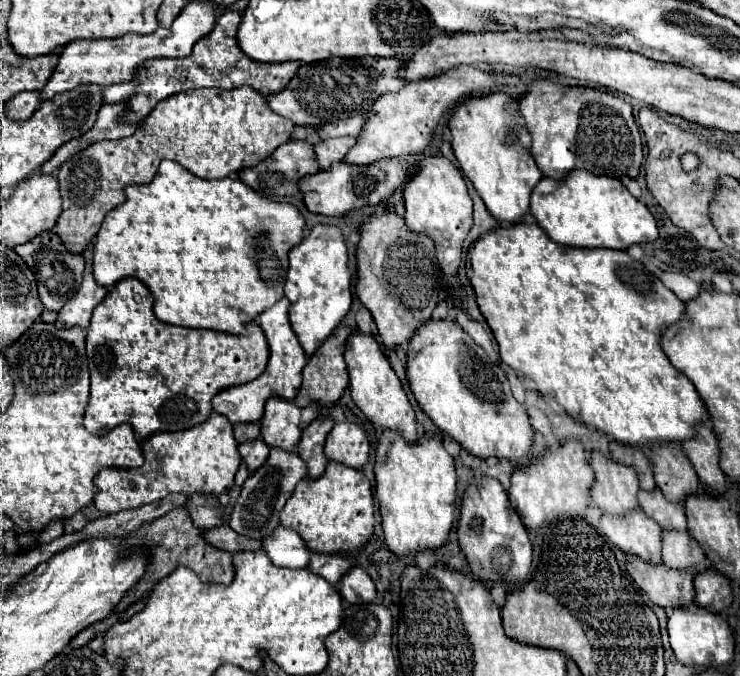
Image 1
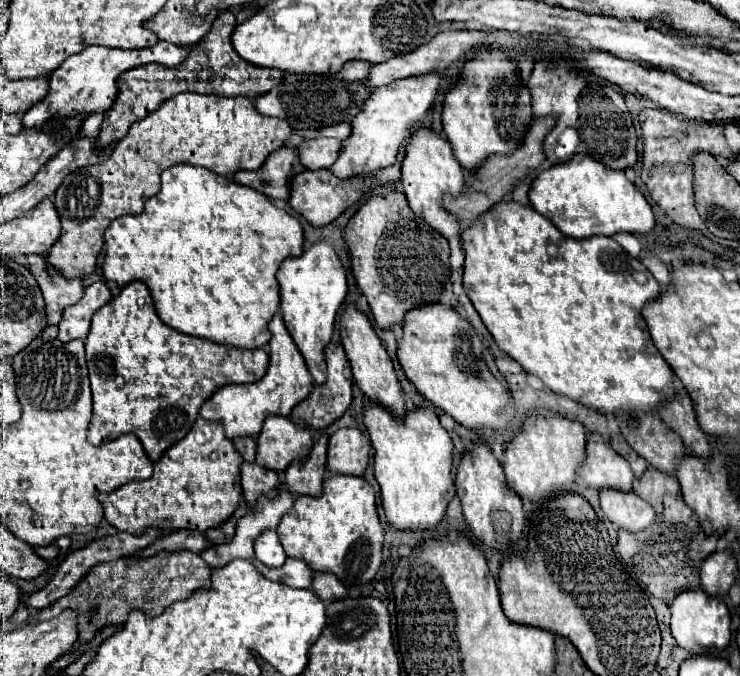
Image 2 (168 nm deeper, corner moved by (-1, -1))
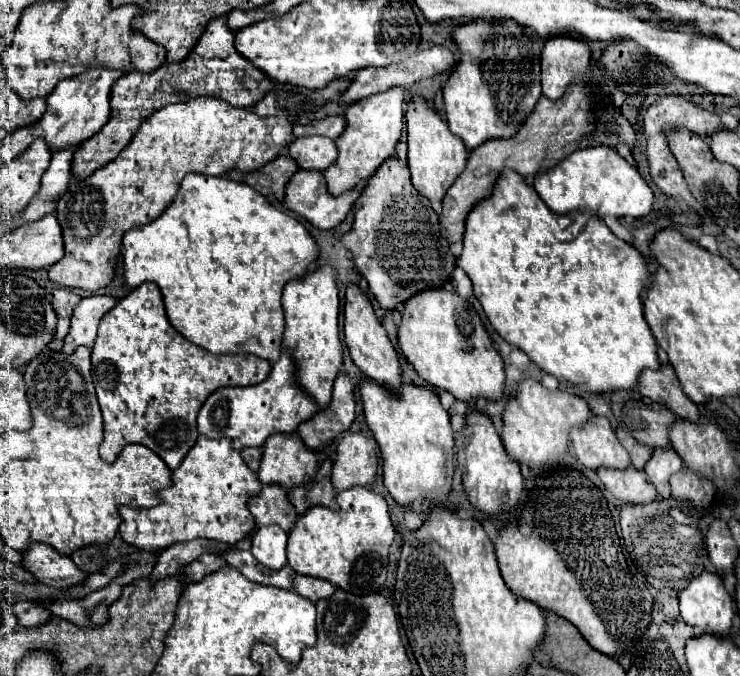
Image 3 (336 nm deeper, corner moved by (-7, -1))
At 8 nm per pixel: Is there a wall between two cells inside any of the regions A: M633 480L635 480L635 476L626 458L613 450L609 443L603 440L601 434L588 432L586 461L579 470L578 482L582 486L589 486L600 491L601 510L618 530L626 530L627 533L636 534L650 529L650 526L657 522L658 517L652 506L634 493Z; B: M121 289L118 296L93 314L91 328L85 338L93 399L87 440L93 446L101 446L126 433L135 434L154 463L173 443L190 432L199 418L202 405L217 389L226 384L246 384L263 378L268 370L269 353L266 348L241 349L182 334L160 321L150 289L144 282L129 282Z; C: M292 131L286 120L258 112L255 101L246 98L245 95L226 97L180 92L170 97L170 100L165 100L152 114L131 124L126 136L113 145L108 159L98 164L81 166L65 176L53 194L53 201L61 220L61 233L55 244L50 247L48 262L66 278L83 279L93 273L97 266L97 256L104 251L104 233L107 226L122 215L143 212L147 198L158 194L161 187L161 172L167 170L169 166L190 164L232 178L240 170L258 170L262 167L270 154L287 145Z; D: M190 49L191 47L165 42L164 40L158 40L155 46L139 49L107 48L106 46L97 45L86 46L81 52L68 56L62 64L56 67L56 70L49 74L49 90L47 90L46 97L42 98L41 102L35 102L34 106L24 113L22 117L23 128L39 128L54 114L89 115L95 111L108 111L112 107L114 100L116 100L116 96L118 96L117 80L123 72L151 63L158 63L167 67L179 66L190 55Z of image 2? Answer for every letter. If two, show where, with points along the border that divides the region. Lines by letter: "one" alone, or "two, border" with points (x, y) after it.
A: two, border (600, 491), (603, 488), (619, 489), (623, 492), (632, 491)
B: one
C: one
D: one

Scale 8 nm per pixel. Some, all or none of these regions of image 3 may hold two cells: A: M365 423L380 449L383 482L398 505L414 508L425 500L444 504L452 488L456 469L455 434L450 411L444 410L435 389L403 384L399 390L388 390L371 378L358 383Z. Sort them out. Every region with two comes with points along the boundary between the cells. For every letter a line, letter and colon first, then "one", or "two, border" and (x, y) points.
A: one

